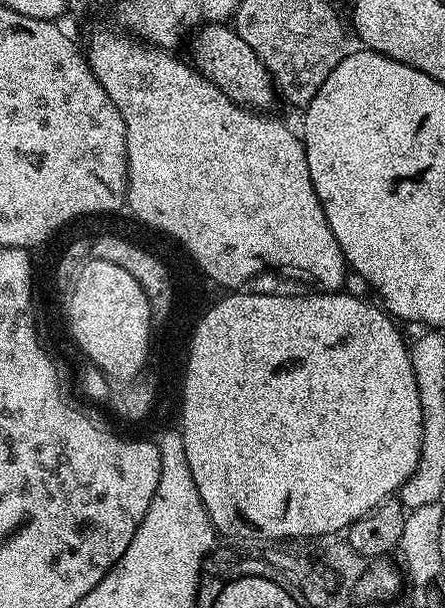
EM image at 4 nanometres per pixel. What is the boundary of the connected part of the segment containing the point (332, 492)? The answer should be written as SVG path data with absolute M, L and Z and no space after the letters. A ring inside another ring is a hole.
M259 292L254 298L229 298L229 302L221 302L201 327L197 330L197 342L193 342L193 358L189 361L189 390L179 390L181 400L181 426L179 433L183 440L183 448L187 448L187 464L191 464L191 476L195 480L195 488L199 488L199 496L205 502L209 510L209 517L214 520L220 518L233 518L238 514L241 518L253 518L257 526L283 526L298 532L312 532L313 534L325 534L348 531L349 526L355 520L359 520L378 501L384 501L390 496L396 495L401 485L413 477L415 468L419 464L419 452L423 444L423 408L419 404L419 388L415 384L415 372L411 368L409 359L409 346L398 323L376 301L366 298L356 298L344 292L305 292L309 294L265 294Z

